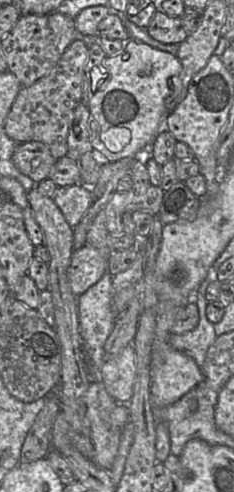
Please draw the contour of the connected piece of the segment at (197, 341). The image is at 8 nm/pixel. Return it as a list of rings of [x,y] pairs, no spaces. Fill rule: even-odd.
[[[212,265],[207,277],[198,289],[195,303],[199,310],[199,323],[197,327],[189,332],[170,334],[169,336],[171,346],[193,358],[200,369],[203,367],[209,347],[217,338],[214,324],[207,318],[208,301],[205,294],[210,283],[218,280],[217,271],[218,269],[213,268]]]

